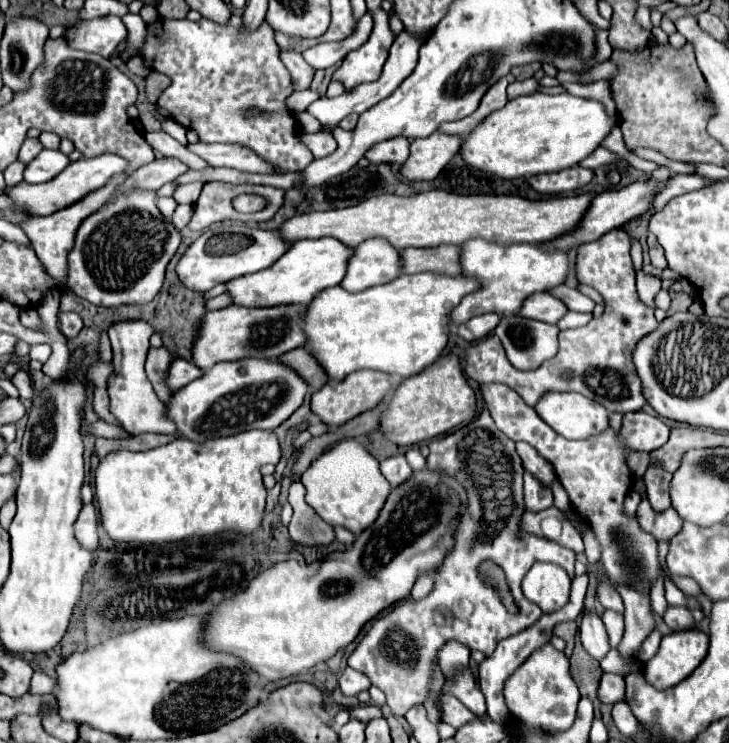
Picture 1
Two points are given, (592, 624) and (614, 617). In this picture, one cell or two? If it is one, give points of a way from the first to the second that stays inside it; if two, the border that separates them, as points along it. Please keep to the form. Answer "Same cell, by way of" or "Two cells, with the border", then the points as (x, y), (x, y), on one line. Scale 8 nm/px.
Two cells, with the border (601, 617), (603, 619), (605, 628), (607, 629), (608, 641), (611, 643), (612, 649)

